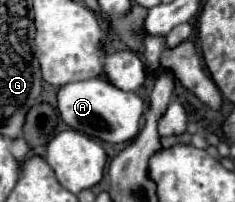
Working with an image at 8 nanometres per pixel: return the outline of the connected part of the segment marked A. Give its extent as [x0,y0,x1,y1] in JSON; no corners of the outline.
[58,79,144,143]

